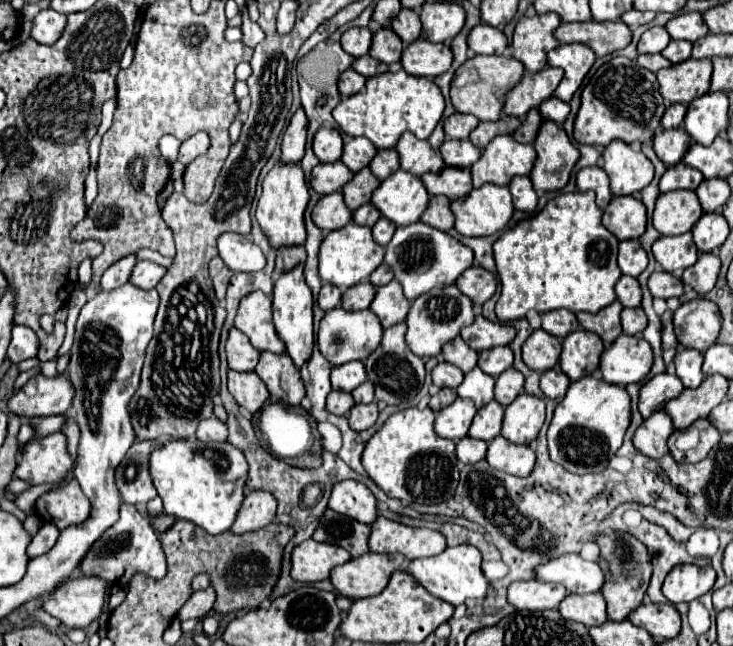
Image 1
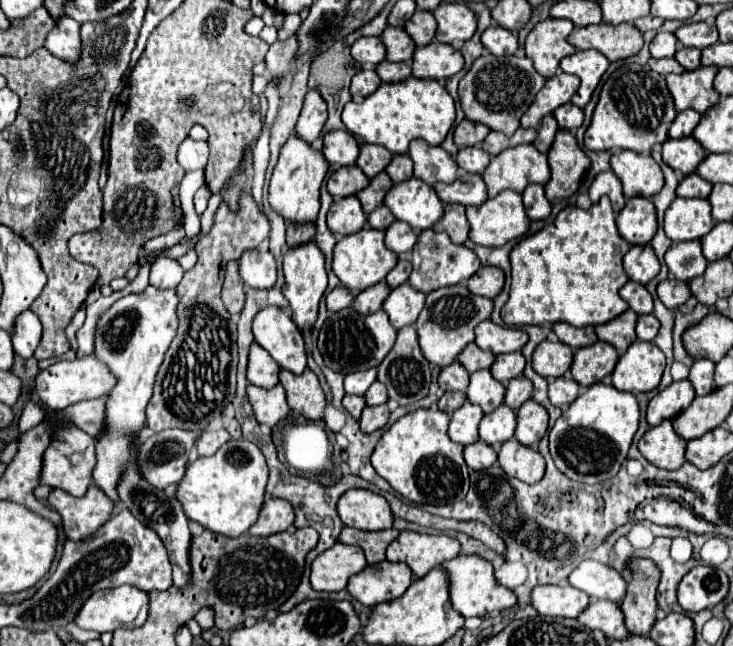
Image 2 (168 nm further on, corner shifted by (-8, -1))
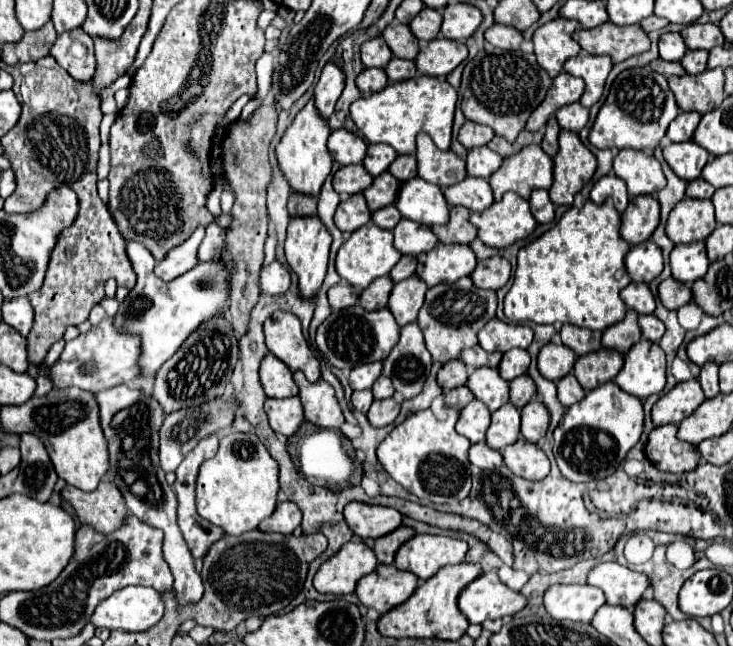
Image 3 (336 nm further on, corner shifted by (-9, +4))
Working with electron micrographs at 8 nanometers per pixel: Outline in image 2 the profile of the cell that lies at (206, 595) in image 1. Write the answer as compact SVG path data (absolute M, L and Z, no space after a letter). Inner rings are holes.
M204 608L204 610L200 610L198 614L196 614L196 622L200 624L200 628L202 630L210 630L212 626L214 626L214 612L208 608Z

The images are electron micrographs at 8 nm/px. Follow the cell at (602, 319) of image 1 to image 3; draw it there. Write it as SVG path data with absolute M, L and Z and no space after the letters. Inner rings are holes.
M629 309L625 319L611 325L609 329L603 331L603 347L615 349L621 355L625 355L629 351L629 347L633 347L633 343L637 343L641 339L641 331L637 325L637 311Z

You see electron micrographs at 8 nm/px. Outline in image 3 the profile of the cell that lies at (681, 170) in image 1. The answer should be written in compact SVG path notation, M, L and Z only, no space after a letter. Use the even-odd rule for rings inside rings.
M701 177L689 181L687 191L685 191L685 195L693 197L693 199L711 199L713 193L715 193L715 187L711 183L707 183L705 179L701 179Z

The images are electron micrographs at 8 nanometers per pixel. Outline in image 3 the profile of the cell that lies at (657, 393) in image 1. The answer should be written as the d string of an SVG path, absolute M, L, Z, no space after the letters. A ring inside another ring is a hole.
M697 379L677 383L669 393L661 395L653 405L651 417L655 425L675 423L679 425L685 417L689 417L701 403L705 395Z

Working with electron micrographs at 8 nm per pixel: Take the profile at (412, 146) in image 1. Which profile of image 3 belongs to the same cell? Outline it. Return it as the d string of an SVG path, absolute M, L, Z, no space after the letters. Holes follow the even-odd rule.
M417 135L417 165L419 177L443 187L455 185L467 177L465 161L457 157L453 151L441 151L429 139L429 135Z

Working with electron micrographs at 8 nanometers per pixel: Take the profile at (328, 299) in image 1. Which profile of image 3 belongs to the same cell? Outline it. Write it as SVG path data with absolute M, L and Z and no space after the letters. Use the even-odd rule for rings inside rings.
M341 281L341 283L337 283L335 287L329 289L329 303L331 303L333 309L351 307L351 305L357 303L357 299L359 299L359 295L357 295L355 287L351 287L345 281Z

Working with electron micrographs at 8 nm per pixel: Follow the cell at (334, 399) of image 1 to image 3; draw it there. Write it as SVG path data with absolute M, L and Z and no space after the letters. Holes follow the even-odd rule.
M365 389L365 391L353 391L353 395L351 395L351 405L353 405L357 411L367 413L369 407L371 407L371 403L373 403L373 395L371 395L369 389Z

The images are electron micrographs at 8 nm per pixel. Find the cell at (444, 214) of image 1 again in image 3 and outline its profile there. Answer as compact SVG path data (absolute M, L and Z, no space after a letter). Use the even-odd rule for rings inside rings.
M451 207L451 219L447 225L433 225L433 233L441 243L465 243L469 245L477 237L477 229L469 223L469 209Z

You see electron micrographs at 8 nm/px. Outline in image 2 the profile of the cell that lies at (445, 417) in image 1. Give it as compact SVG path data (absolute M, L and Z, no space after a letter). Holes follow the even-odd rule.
M464 402L462 408L458 408L454 414L452 414L452 420L450 420L450 428L448 428L448 436L458 442L458 444L472 444L472 442L478 442L480 436L478 436L478 424L482 420L484 412L472 404L472 402Z

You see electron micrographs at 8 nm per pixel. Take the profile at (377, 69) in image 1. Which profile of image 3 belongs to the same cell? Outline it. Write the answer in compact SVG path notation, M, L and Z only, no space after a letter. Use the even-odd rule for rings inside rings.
M393 57L387 67L385 67L385 73L389 77L389 81L405 81L405 79L411 79L417 75L417 67L415 67L415 61L407 61L407 59L399 59L399 57Z

